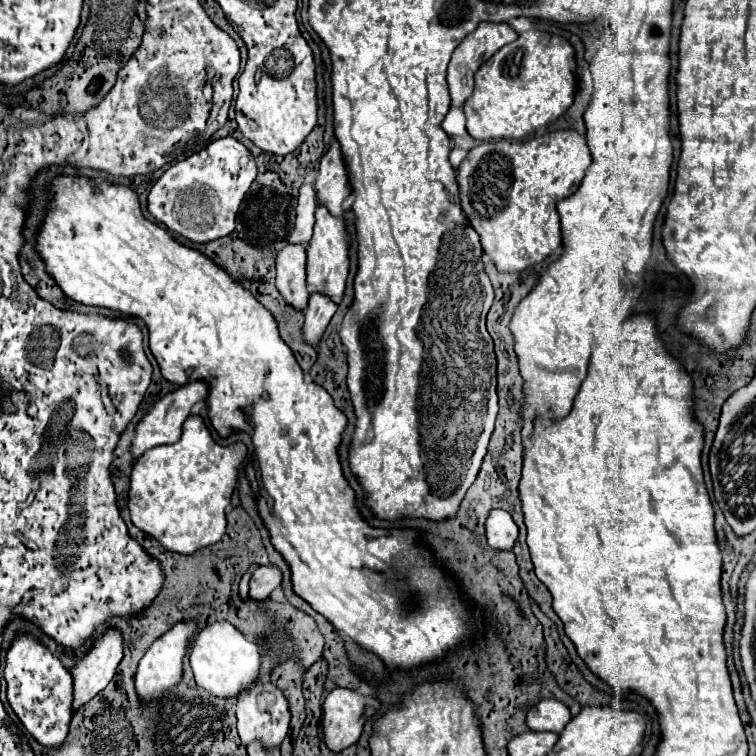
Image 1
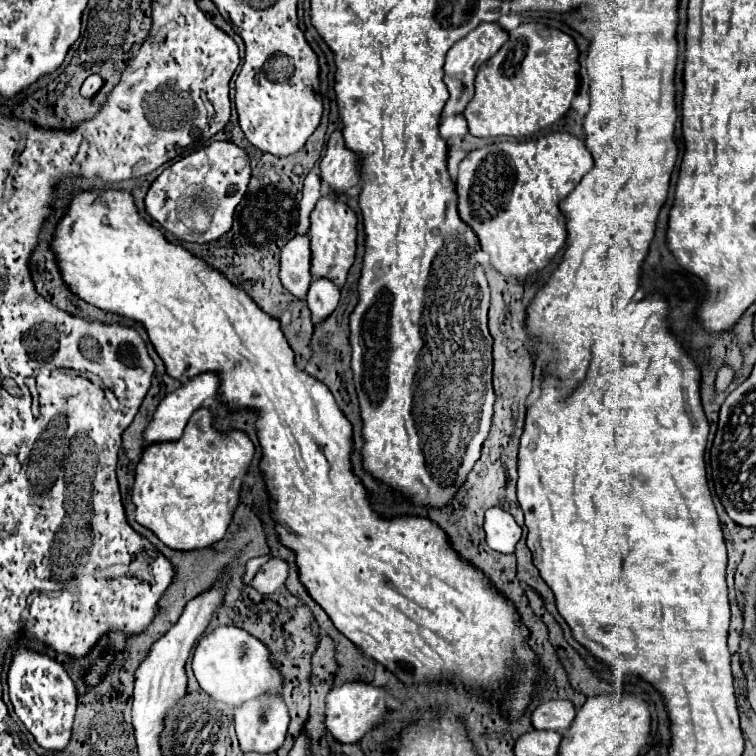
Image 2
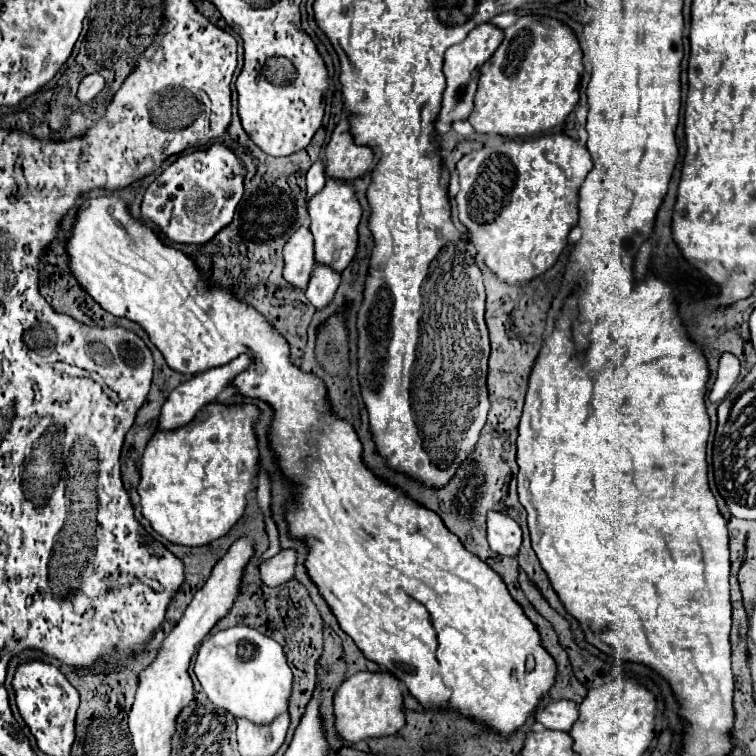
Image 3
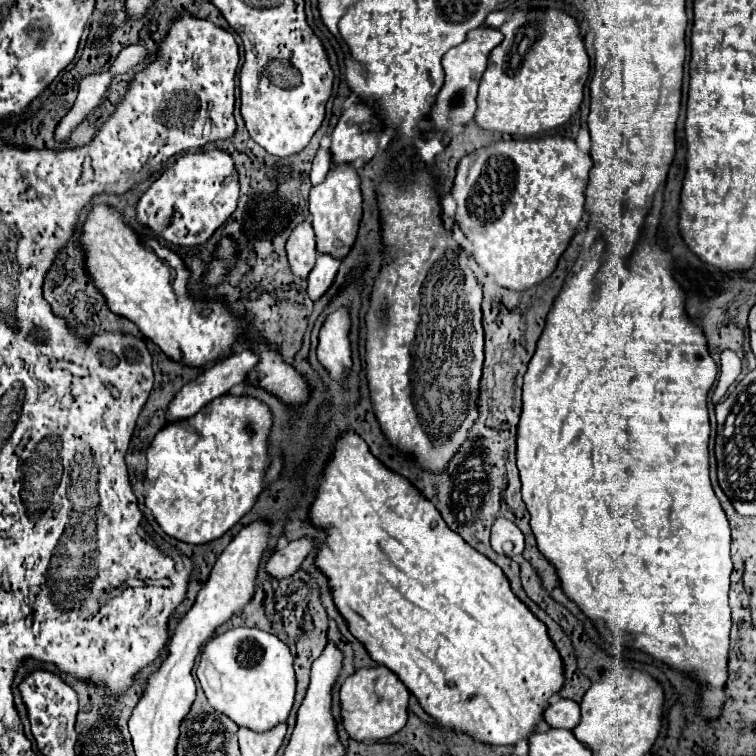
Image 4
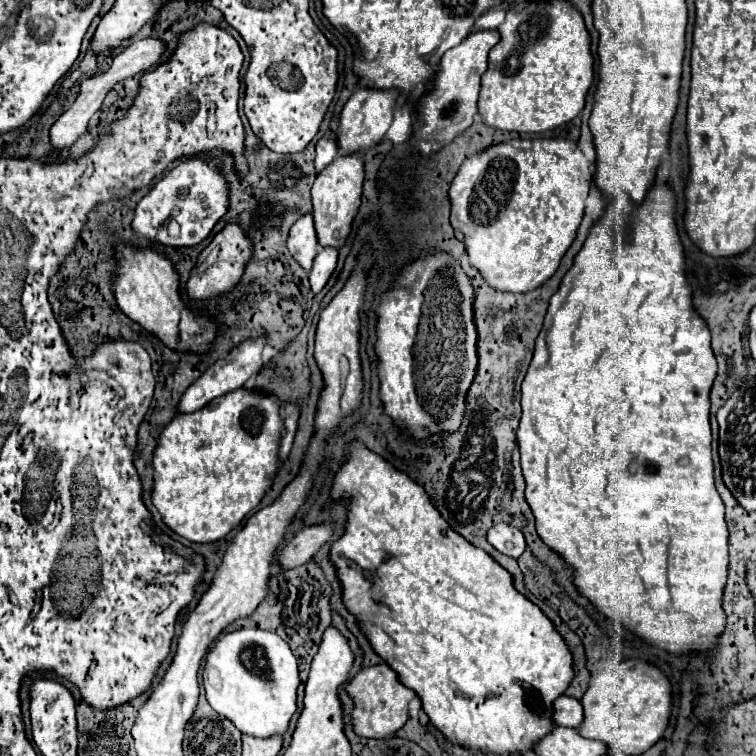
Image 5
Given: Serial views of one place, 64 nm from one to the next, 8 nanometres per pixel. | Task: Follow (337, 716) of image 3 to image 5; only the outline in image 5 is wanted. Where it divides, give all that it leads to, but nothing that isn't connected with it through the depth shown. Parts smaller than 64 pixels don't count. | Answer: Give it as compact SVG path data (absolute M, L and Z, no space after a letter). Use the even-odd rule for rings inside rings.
M386 662L378 666L362 668L350 682L346 682L344 690L354 704L350 712L352 728L362 738L388 738L394 732L398 732L408 720L408 704L416 696L412 690L404 688L396 672Z

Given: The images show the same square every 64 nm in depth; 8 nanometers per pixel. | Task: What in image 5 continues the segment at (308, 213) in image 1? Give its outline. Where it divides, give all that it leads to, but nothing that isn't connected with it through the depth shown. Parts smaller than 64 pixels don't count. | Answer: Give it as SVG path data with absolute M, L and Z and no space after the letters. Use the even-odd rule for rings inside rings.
M320 138L320 142L316 144L316 158L314 158L316 174L320 174L320 170L324 170L336 156L338 156L336 140L334 138Z

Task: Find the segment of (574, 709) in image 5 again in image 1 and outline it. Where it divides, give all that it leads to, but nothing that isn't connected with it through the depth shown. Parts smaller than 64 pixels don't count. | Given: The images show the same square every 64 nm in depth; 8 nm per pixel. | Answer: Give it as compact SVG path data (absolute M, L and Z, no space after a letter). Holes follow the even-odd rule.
M540 700L526 714L526 724L530 730L548 730L560 734L570 722L570 710L558 700Z

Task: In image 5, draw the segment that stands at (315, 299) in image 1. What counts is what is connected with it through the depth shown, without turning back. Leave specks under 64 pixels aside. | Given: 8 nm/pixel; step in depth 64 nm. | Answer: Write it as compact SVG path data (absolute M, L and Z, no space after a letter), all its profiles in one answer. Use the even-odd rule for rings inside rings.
M322 248L318 252L318 256L314 258L314 266L310 270L310 288L314 294L318 294L326 282L330 280L334 268L336 268L336 262L338 262L338 252L334 248Z

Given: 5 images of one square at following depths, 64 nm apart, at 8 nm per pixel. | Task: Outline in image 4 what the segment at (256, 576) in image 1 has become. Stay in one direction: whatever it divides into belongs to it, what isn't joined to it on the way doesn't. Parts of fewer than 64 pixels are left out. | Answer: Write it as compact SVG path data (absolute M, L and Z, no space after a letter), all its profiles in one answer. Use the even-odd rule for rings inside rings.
M302 538L302 540L290 542L286 548L276 550L276 552L270 556L270 560L266 562L264 570L266 570L272 578L276 578L276 580L288 578L288 576L292 576L292 574L300 568L302 560L304 560L304 558L308 556L308 552L312 552L312 550L314 550L314 544L312 544L310 538Z

